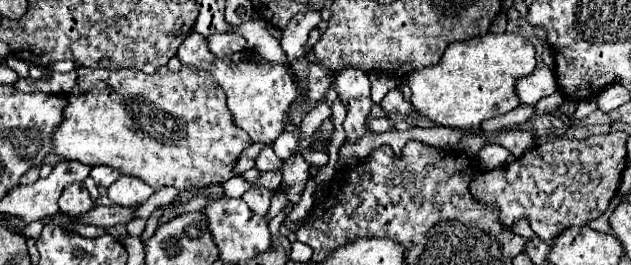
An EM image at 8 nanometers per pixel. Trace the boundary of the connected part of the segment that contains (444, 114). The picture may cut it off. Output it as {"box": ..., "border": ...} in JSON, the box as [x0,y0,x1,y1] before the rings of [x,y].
{"box":[406,32,536,130],"border":[[[486,32],[472,40],[450,44],[442,60],[424,70],[406,76],[412,90],[412,104],[440,126],[478,130],[480,122],[514,110],[520,100],[514,82],[536,68],[534,46],[516,32]]]}

